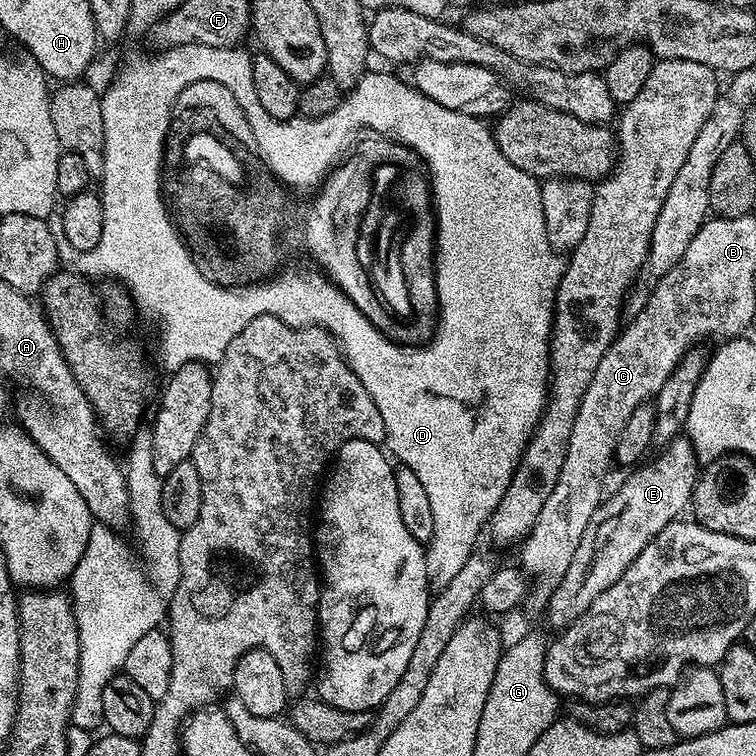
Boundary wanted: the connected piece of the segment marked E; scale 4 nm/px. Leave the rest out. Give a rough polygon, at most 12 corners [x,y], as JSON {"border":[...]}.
{"border":[[674,438],[620,486],[624,510],[582,582],[591,600],[689,509],[700,474]]}

